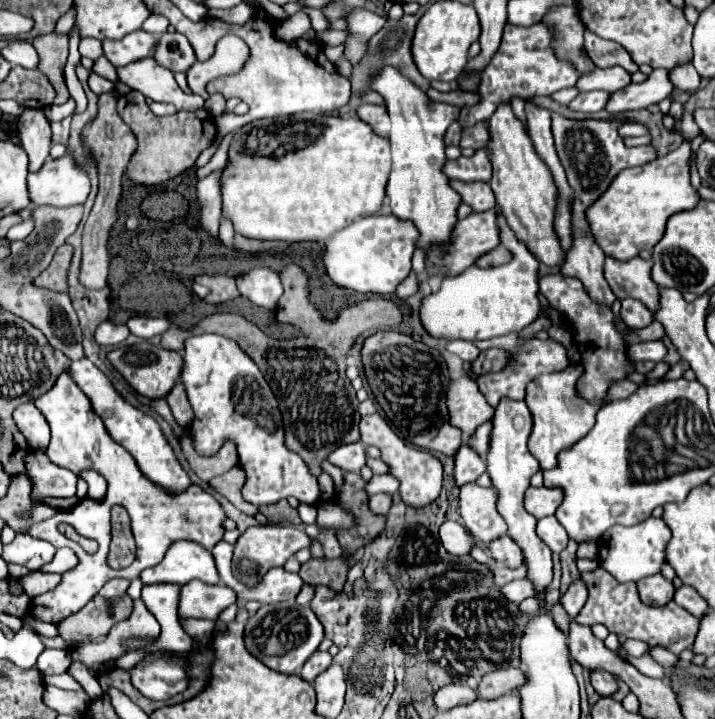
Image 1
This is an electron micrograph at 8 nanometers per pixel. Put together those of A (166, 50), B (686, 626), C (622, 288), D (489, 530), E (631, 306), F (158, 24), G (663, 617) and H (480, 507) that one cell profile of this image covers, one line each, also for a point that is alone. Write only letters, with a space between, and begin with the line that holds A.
A
B G
C
D H
E
F

